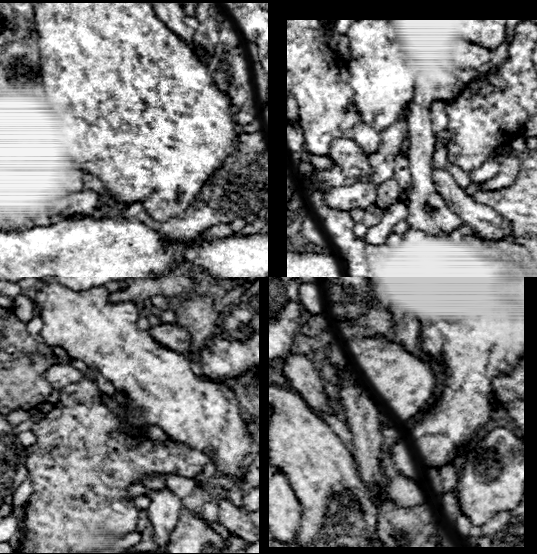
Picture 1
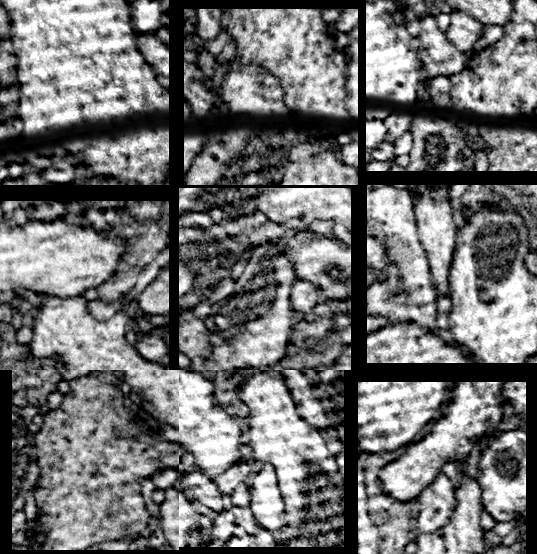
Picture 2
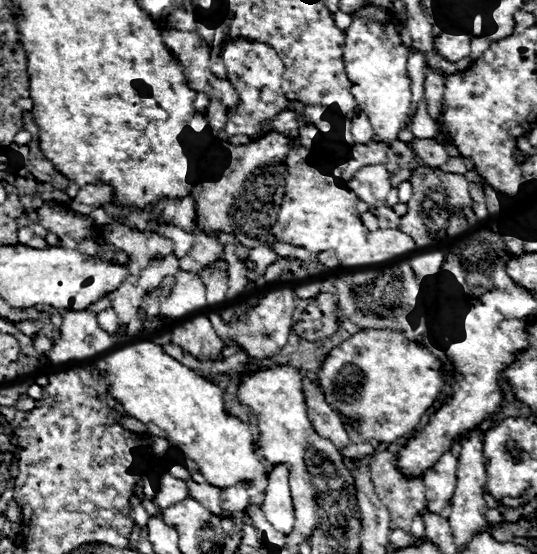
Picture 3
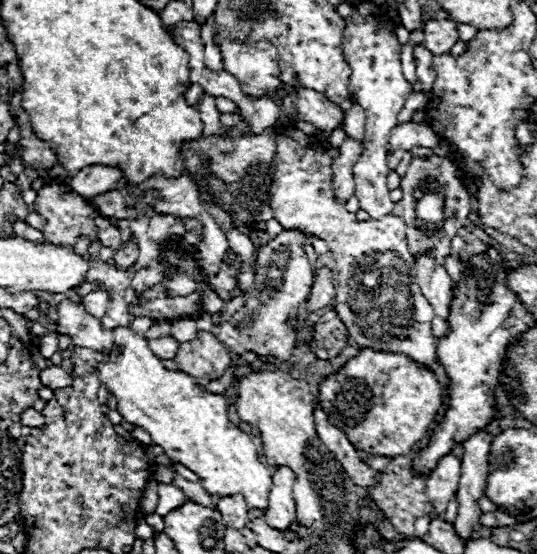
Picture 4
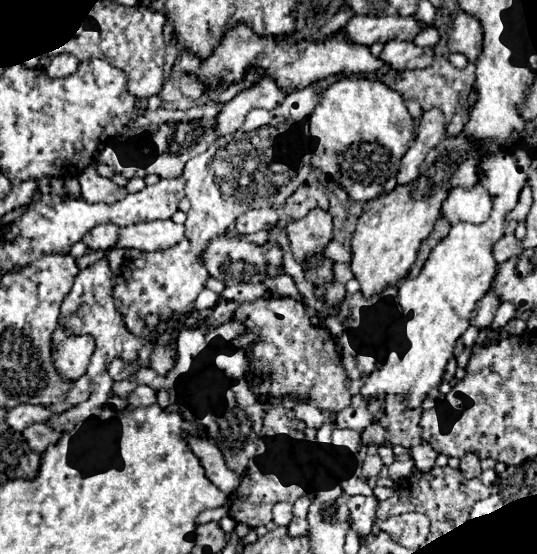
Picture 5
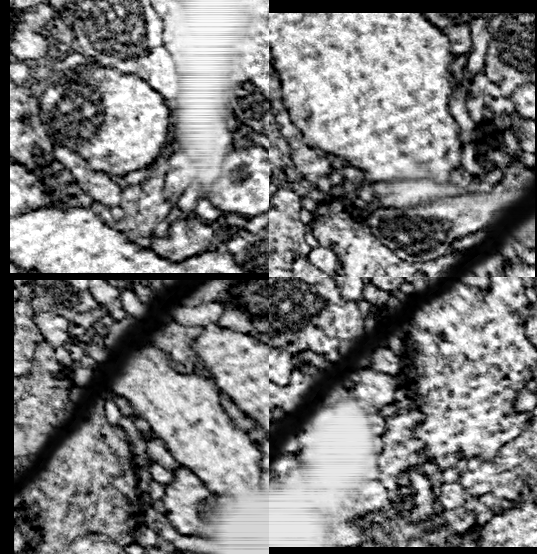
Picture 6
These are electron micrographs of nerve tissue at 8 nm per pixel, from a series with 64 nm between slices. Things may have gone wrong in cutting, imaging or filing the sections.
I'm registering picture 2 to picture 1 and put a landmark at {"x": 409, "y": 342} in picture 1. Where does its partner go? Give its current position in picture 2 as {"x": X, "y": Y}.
{"x": 445, "y": 326}

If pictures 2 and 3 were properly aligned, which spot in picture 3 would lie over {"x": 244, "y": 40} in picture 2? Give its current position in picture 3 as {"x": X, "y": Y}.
{"x": 241, "y": 10}

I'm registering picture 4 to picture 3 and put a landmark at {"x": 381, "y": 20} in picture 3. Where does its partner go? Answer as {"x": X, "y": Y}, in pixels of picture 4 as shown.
{"x": 377, "y": 11}

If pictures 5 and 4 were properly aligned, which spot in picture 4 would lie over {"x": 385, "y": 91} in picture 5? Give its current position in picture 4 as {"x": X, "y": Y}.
{"x": 414, "y": 441}

